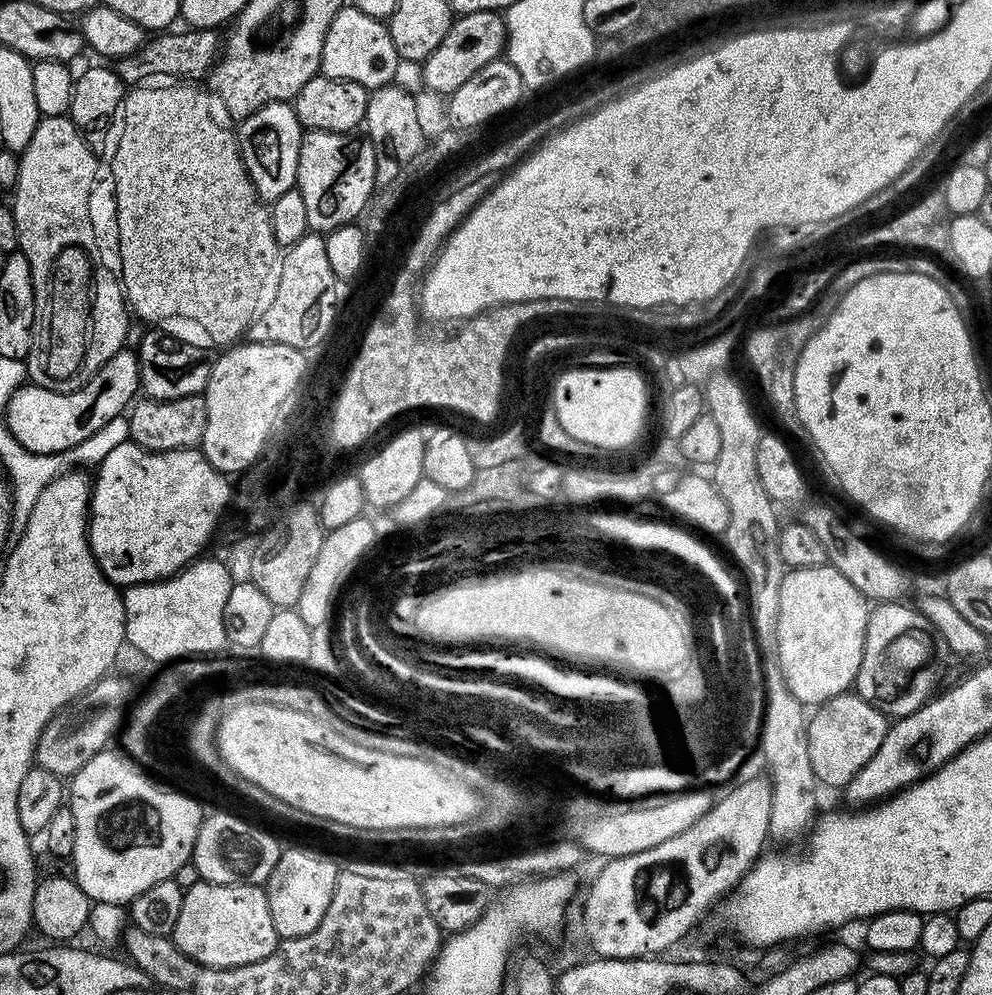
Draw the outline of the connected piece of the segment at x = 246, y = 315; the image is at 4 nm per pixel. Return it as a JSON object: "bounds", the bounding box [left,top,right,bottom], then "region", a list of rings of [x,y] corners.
{"bounds":[112,82,282,346],"region":[[[164,82],[161,88],[152,88],[156,86],[136,86],[131,89],[125,95],[122,101],[122,116],[124,112],[124,125],[120,128],[120,141],[116,144],[116,153],[112,156],[112,184],[116,187],[116,196],[114,195],[114,203],[116,206],[116,215],[114,217],[114,223],[116,223],[116,240],[120,243],[120,264],[118,263],[118,275],[122,281],[122,287],[127,303],[130,305],[131,311],[136,312],[144,320],[149,320],[149,325],[156,326],[159,320],[168,320],[171,316],[185,316],[188,320],[197,320],[198,323],[204,327],[204,332],[213,340],[216,344],[224,344],[220,346],[228,346],[233,342],[239,341],[241,337],[248,331],[249,324],[252,323],[254,317],[257,315],[258,309],[261,307],[262,300],[260,301],[260,295],[264,292],[264,287],[268,284],[268,275],[273,271],[277,271],[278,265],[282,259],[282,246],[274,238],[274,230],[270,224],[270,208],[265,201],[260,199],[259,194],[256,192],[254,182],[248,177],[248,171],[244,165],[244,159],[240,157],[240,145],[238,143],[238,136],[235,131],[232,132],[228,128],[223,128],[218,121],[212,117],[212,104],[209,93],[205,91],[203,87],[195,88],[197,85],[192,82]]]}

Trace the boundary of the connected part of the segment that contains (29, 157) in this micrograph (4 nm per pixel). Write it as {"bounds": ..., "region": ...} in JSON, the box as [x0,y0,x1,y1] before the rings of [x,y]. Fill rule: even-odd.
{"bounds":[10,115,98,295],"region":[[[67,115],[45,116],[38,130],[34,130],[34,138],[30,138],[30,146],[26,146],[26,150],[18,156],[20,169],[11,193],[10,207],[18,226],[19,251],[24,252],[26,262],[30,262],[35,295],[45,288],[40,276],[48,272],[48,260],[56,256],[56,248],[60,248],[60,244],[68,244],[68,240],[88,240],[88,244],[92,244],[98,239],[94,225],[88,221],[88,212],[84,212],[84,199],[93,198],[92,183],[96,180],[96,156],[84,139],[85,133],[76,128]]]}

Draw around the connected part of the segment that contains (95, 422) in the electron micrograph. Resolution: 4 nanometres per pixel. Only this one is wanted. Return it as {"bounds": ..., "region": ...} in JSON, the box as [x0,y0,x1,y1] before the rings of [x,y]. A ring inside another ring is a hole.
{"bounds":[2,348,141,456],"region":[[[121,348],[114,354],[114,358],[105,362],[81,388],[75,388],[72,393],[57,394],[31,382],[17,388],[2,413],[12,437],[34,454],[59,456],[71,453],[78,443],[78,436],[80,440],[89,440],[94,434],[98,434],[98,430],[102,430],[102,426],[106,426],[106,422],[124,416],[141,391],[140,358],[133,349],[131,352],[130,348]],[[72,399],[80,400],[76,404],[77,410],[80,411],[80,417],[76,420],[77,426],[80,427],[80,434],[77,436],[72,429],[72,412],[68,409]]]}

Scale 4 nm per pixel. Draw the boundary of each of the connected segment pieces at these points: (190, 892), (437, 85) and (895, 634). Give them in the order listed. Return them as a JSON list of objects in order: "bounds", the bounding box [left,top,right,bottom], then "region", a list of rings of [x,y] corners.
[{"bounds":[170,882,278,968],"region":[[[207,882],[185,888],[178,926],[174,926],[170,939],[182,954],[194,958],[194,962],[202,962],[202,966],[233,968],[262,962],[278,945],[267,891],[259,884]]]},{"bounds":[422,12,509,94],"region":[[[466,12],[457,15],[452,21],[446,38],[431,54],[422,61],[424,70],[423,87],[432,92],[451,94],[462,86],[462,82],[470,82],[482,66],[501,59],[505,55],[504,43],[509,43],[508,25],[500,12]]]},{"bounds":[854,603,946,717],"region":[[[877,603],[868,614],[864,653],[854,692],[889,717],[908,716],[928,703],[941,687],[944,654],[946,648],[935,626],[911,603]]]}]

